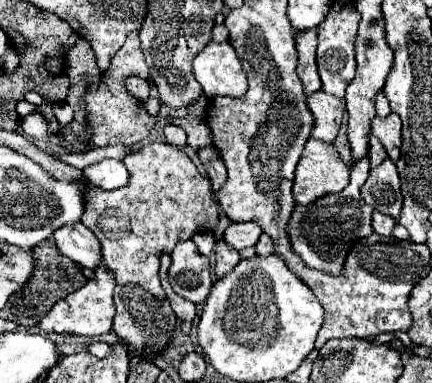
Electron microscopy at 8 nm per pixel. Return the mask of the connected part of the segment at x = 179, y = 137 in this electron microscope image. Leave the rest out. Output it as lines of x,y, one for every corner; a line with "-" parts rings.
173,123
165,125
165,139
167,139
167,143
171,143
171,145
175,145
175,147
185,147
185,145
187,145
187,135
185,135
185,131
183,131
181,127
173,125

